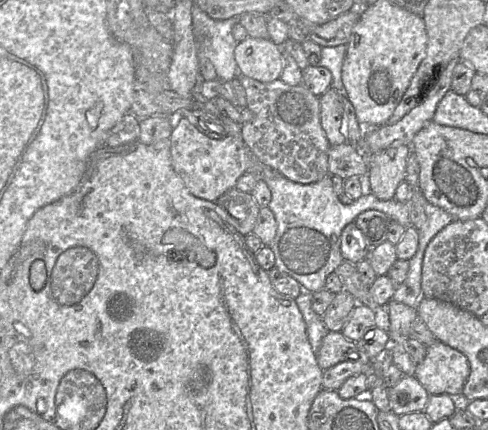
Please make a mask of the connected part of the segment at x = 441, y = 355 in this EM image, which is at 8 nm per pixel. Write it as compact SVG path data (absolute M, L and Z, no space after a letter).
M440 341L426 347L425 357L416 364L414 376L430 395L446 393L463 405L462 391L470 373L467 357Z

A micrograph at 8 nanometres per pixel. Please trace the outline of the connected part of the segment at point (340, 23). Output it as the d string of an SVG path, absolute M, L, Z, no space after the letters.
M347 11L335 19L318 25L296 16L289 26L297 26L308 37L321 47L347 45L352 29L360 18L361 11Z

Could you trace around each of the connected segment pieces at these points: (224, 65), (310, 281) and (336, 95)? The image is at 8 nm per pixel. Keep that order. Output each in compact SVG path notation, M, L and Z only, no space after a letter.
M192 6L192 32L198 60L208 58L217 73L217 80L230 82L242 74L237 66L234 51L238 42L232 29L240 23L238 17L215 20L198 6Z
M281 174L275 177L265 177L263 180L271 191L271 201L268 207L277 222L276 236L267 246L274 253L274 266L287 273L302 286L302 292L295 301L305 321L312 351L316 354L328 330L322 317L312 309L312 293L324 289L327 276L344 261L340 249L343 229L366 210L381 211L405 228L412 227L407 203L395 198L380 200L366 190L353 203L344 205L333 190L331 175L311 184L300 184Z
M330 87L319 97L321 126L331 146L347 142L342 104L343 96L345 96L345 87L341 94Z

